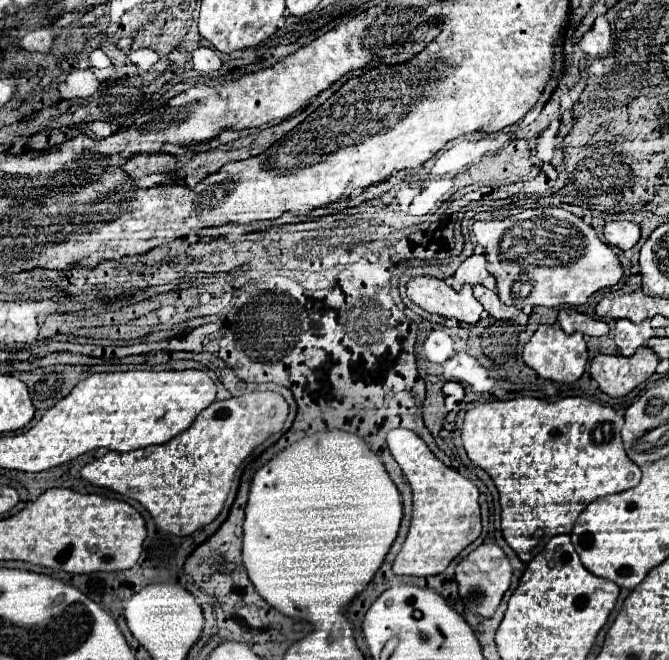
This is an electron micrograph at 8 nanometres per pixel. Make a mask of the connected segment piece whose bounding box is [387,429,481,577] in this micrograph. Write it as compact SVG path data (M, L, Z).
M393 429L387 435L387 445L413 489L413 517L409 535L393 561L393 573L429 577L443 573L447 565L481 535L479 489L455 469L441 463L425 445L425 441L407 431Z

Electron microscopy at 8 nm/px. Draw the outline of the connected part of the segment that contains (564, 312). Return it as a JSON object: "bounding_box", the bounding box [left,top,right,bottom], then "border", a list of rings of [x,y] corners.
{"bounding_box":[557,309,609,337],"border":[[[561,309],[557,321],[565,333],[579,331],[589,337],[601,337],[601,335],[607,335],[607,331],[609,331],[609,325],[605,321],[601,321],[601,319],[595,321],[589,315],[577,313],[575,309]]]}

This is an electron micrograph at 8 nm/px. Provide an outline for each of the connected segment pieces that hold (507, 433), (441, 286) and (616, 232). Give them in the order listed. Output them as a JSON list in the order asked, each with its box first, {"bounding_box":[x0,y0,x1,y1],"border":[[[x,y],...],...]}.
[{"bounding_box":[463,397,641,563],"border":[[[535,397],[511,401],[477,403],[465,415],[463,447],[473,461],[495,483],[501,497],[501,529],[509,547],[523,563],[529,563],[545,543],[561,533],[569,533],[579,513],[597,497],[619,493],[641,481],[641,469],[627,457],[621,441],[623,417],[615,409],[593,403],[585,397],[563,397],[555,403]]]},{"bounding_box":[407,277,483,325],"border":[[[437,277],[411,279],[407,283],[407,297],[429,313],[455,317],[457,321],[469,325],[477,323],[483,313],[483,305],[473,297],[473,289],[469,285],[465,285],[461,291],[455,291]]]},{"bounding_box":[603,221,641,251],"border":[[[611,221],[605,225],[603,235],[609,245],[619,247],[621,251],[627,251],[639,241],[641,227],[633,221]]]}]

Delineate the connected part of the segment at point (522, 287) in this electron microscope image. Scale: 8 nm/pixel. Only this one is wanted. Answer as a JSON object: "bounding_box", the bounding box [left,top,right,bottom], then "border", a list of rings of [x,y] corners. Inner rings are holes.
{"bounding_box":[473,207,623,311],"border":[[[561,207],[523,209],[517,215],[497,221],[475,221],[473,233],[479,245],[485,249],[487,271],[497,279],[497,295],[505,305],[531,311],[531,307],[559,307],[559,305],[583,305],[589,295],[603,287],[613,287],[623,277],[623,265],[613,249],[603,243],[591,225],[581,217],[563,211]]]}

